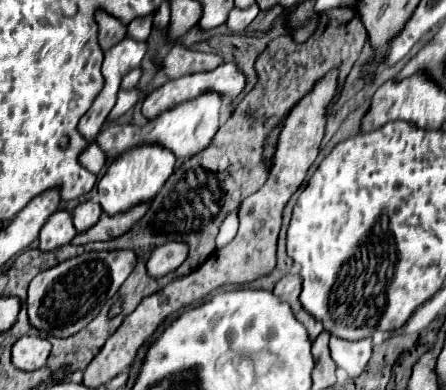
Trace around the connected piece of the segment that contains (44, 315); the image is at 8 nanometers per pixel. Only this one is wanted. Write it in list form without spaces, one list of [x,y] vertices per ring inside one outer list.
[[[115,250],[115,252],[87,252],[75,258],[69,258],[49,270],[39,272],[27,294],[27,312],[29,322],[39,332],[49,336],[67,338],[85,328],[101,310],[101,306],[111,300],[119,286],[127,280],[133,270],[133,252]]]

